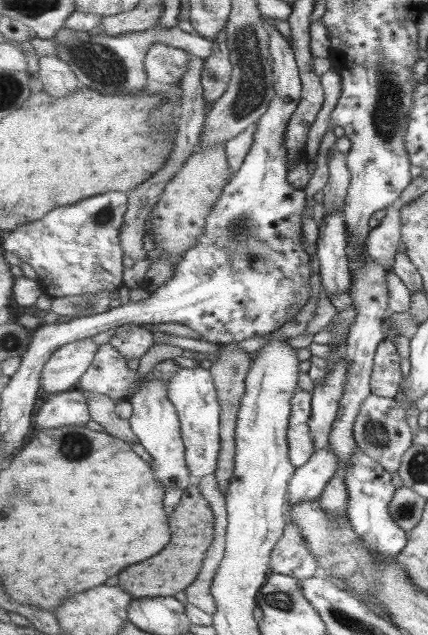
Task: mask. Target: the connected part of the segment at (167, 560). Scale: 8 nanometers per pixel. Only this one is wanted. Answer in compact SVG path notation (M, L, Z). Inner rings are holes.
M196 485L190 486L182 494L176 508L170 514L173 533L171 542L150 561L142 561L120 575L120 587L134 598L174 597L176 593L189 588L200 575L207 553L216 537L215 513L211 503L204 499Z

